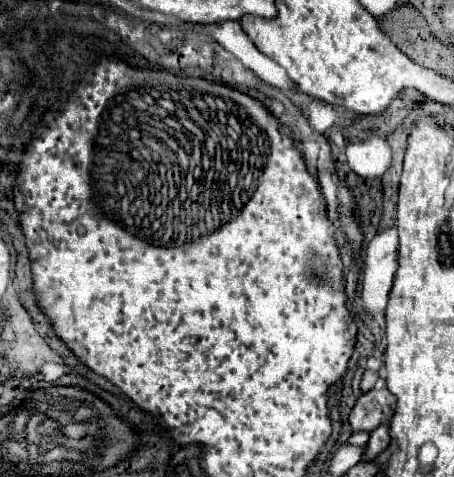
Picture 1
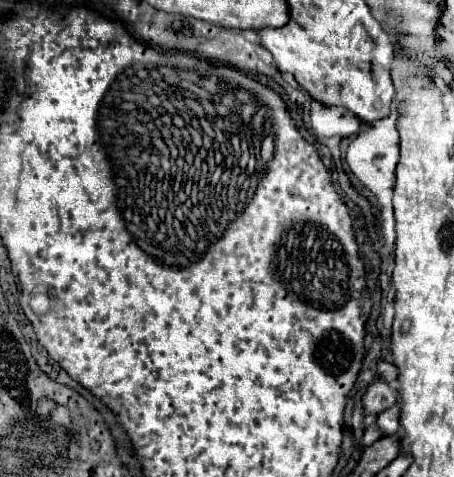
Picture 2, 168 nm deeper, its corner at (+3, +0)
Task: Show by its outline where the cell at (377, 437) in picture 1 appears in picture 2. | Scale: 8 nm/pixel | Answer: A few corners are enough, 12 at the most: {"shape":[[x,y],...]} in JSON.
{"shape":[[398,407],[378,415],[376,425],[384,437],[398,431]]}

